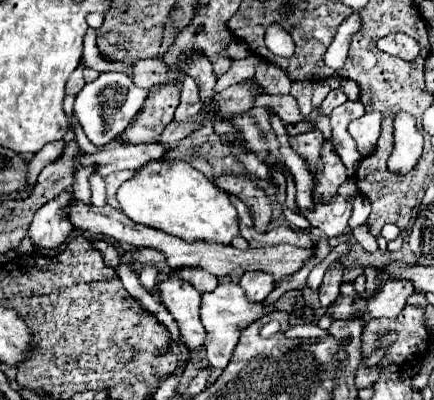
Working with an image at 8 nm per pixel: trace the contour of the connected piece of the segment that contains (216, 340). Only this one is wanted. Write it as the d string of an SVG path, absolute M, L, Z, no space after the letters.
M219 284L213 292L205 292L201 296L201 322L207 330L207 338L205 338L205 354L207 354L207 360L211 362L211 366L215 368L225 368L229 364L229 358L231 358L231 352L241 336L241 330L247 328L251 322L255 322L257 318L269 314L271 310L285 310L285 312L293 312L297 308L301 308L303 304L303 298L301 298L301 292L299 290L291 290L291 292L285 292L277 304L269 306L267 310L261 308L261 304L255 304L255 302L249 302L245 300L245 292L239 284Z

